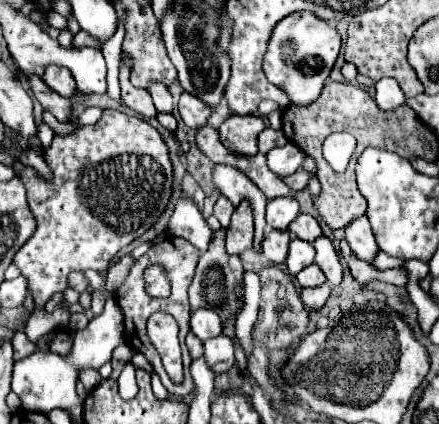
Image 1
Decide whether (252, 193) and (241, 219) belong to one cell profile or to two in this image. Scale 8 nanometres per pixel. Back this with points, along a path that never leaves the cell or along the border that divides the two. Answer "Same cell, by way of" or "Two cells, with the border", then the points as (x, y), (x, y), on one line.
Two cells, with the border (235, 207), (238, 207), (241, 203), (243, 203), (244, 200), (247, 199), (248, 202), (251, 204), (255, 226), (253, 248)

